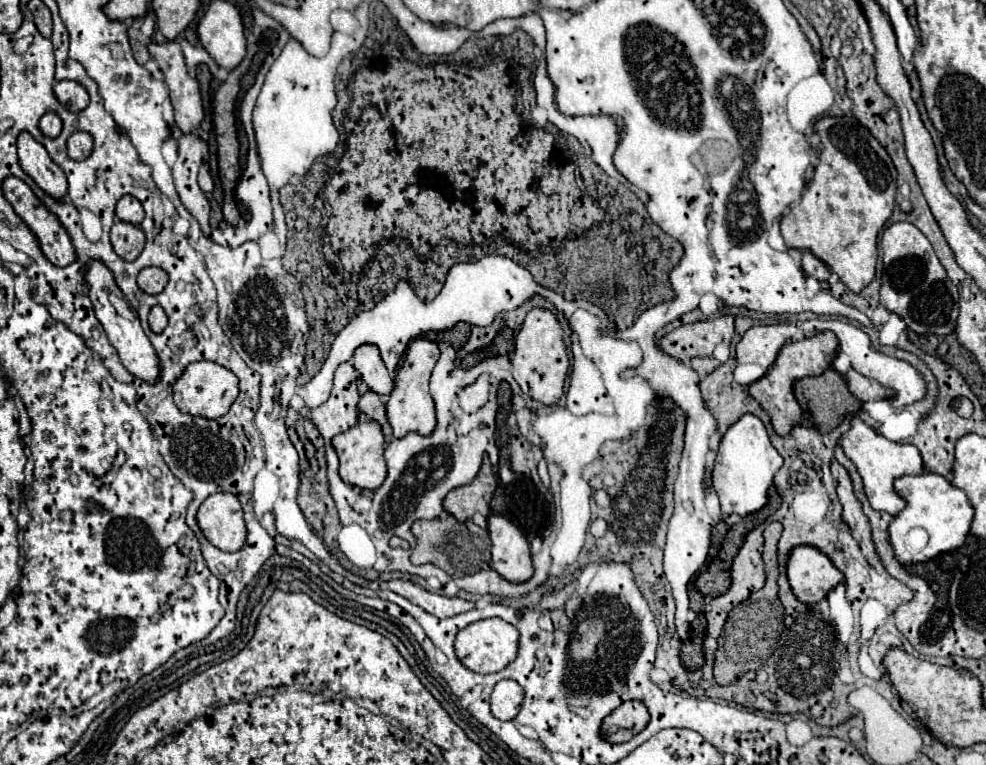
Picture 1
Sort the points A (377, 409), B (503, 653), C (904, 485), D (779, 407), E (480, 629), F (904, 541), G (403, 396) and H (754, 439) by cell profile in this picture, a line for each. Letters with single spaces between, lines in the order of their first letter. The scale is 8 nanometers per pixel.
A
B E
C F
D
G
H

